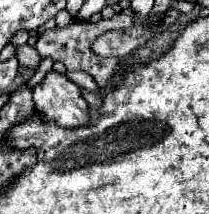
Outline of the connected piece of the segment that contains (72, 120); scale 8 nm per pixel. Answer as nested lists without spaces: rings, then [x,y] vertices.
[[[55,70],[33,88],[33,102],[47,124],[63,128],[77,128],[89,122],[89,106],[81,96],[77,84]]]

